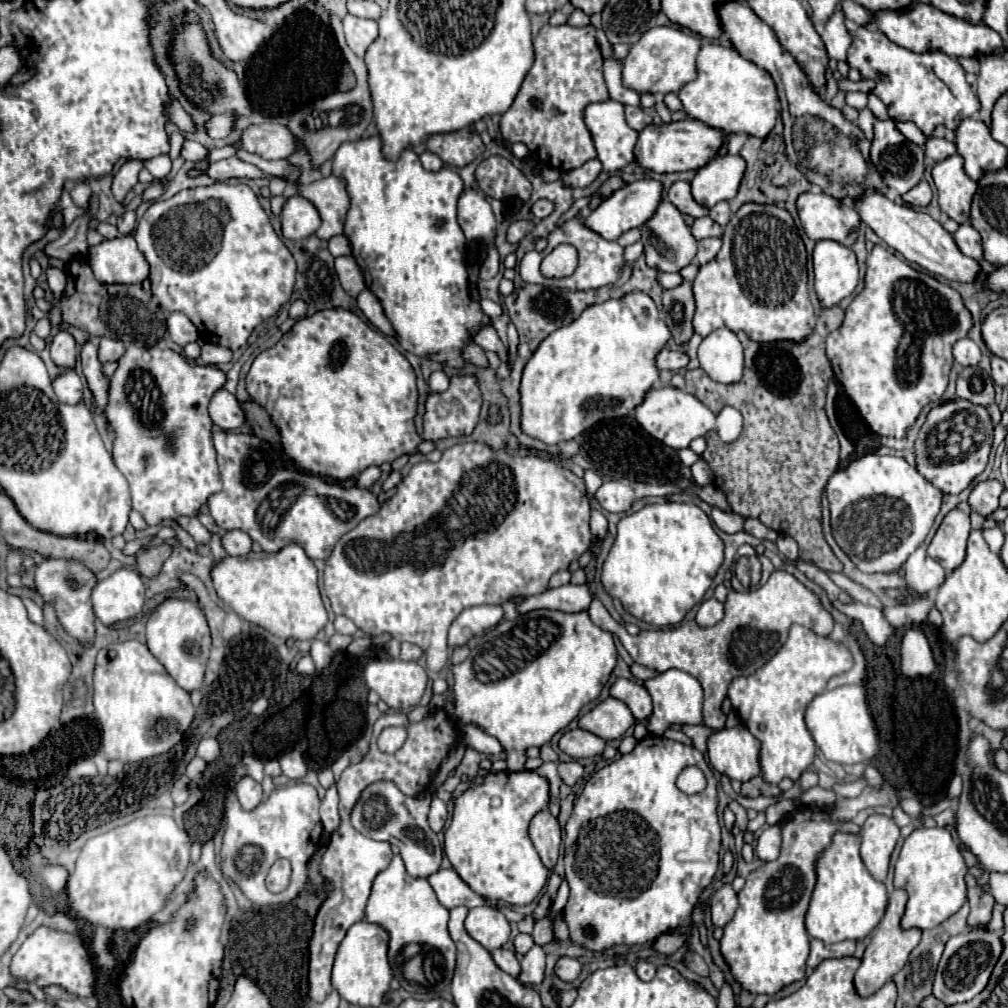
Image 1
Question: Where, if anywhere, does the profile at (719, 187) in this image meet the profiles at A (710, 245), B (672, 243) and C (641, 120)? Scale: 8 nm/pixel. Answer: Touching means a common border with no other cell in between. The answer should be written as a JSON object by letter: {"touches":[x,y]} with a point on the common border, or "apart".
{"A":"apart","B":"apart","C":"apart"}

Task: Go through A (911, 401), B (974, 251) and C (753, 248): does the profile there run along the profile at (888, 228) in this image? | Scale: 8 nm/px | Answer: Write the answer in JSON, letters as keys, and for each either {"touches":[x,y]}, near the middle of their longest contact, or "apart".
{"A":{"touches":[896,253]},"B":{"touches":[963,252]},"C":"apart"}

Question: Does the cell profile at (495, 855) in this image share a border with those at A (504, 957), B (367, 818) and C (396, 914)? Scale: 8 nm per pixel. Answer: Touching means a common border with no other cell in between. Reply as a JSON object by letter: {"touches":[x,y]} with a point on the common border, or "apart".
{"A":"apart","B":{"touches":[442,846]},"C":"apart"}

